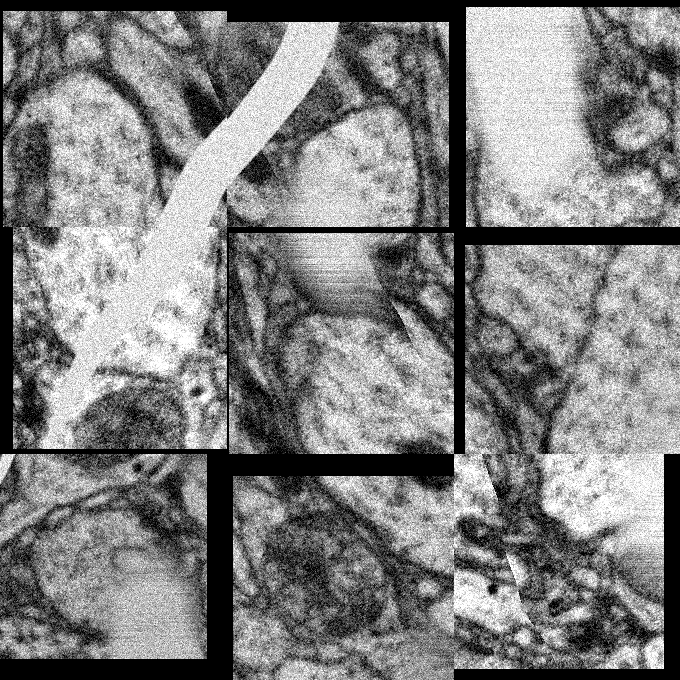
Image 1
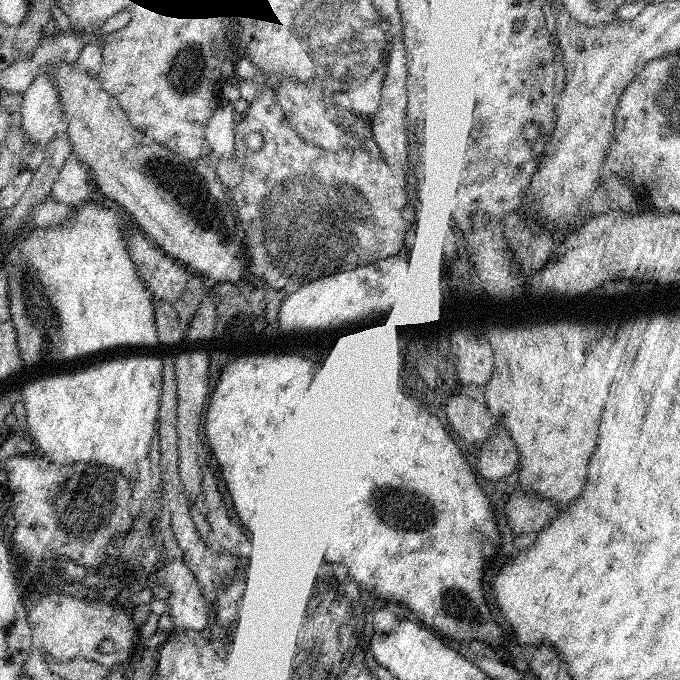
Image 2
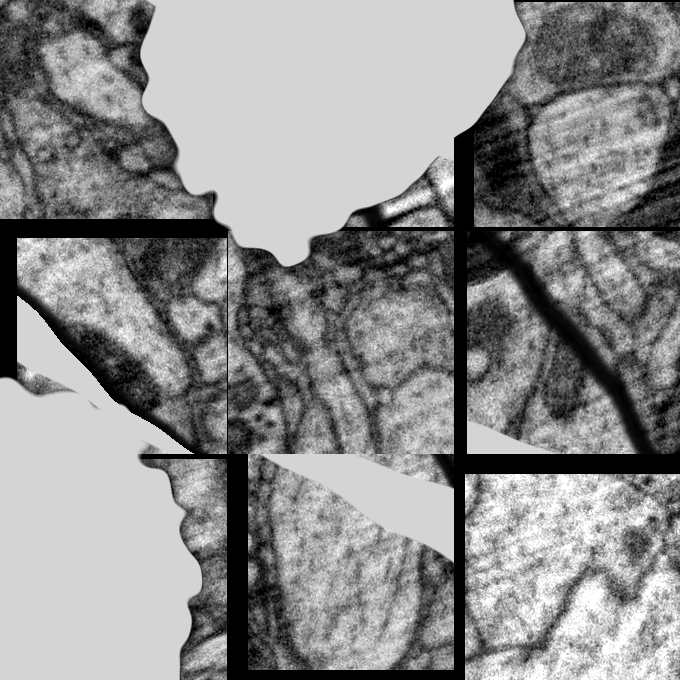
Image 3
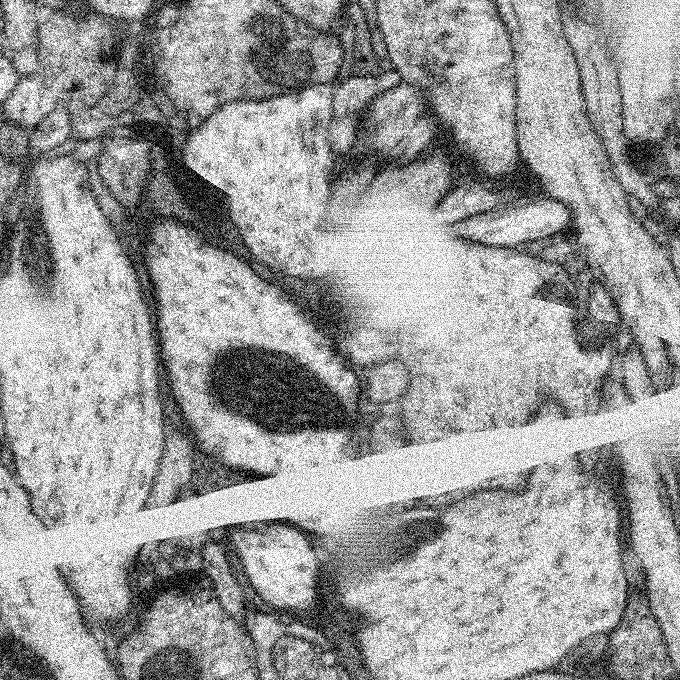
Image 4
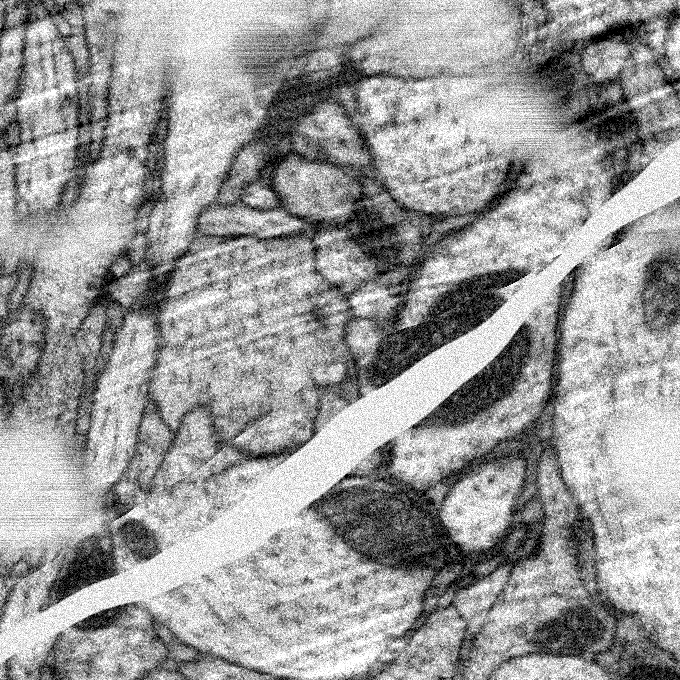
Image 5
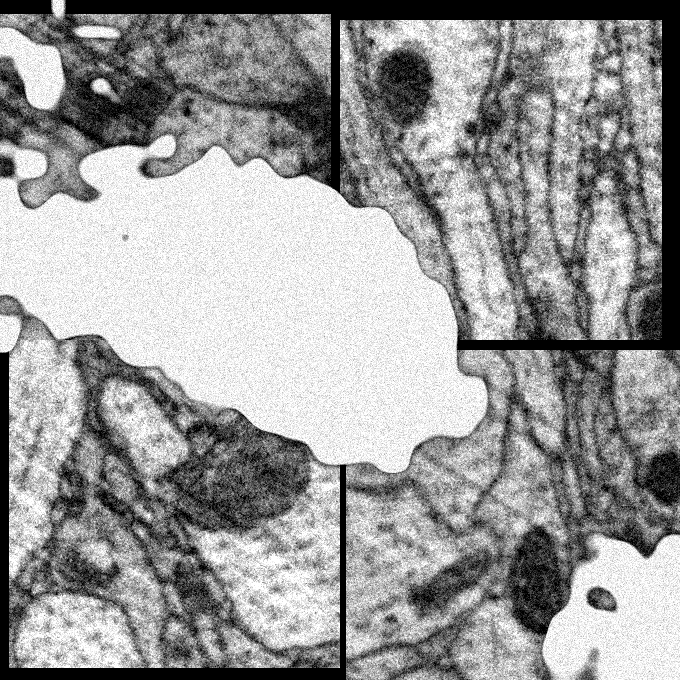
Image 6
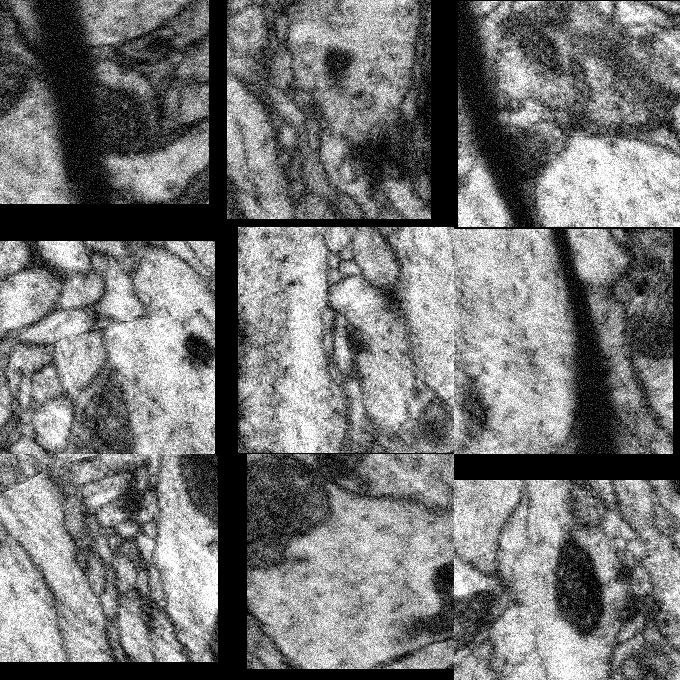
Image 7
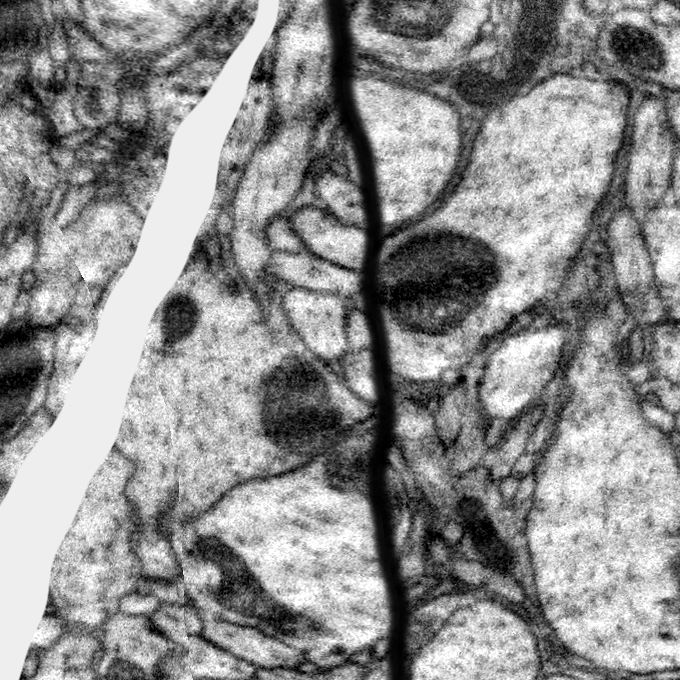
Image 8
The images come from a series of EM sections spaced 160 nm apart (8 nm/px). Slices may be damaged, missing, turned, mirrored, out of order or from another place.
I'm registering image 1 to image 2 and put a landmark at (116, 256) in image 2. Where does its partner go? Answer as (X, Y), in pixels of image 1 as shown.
(114, 146)

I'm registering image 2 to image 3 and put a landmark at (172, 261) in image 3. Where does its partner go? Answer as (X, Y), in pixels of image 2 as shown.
(421, 361)

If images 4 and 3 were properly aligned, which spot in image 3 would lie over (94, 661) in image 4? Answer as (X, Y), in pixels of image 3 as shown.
(328, 348)

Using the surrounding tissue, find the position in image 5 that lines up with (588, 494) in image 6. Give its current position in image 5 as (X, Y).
(80, 451)

